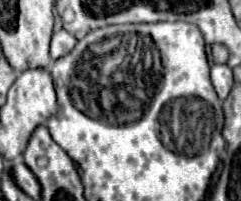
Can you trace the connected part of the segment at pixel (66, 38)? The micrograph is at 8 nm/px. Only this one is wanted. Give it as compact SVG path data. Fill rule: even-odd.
M65 29L53 33L53 37L51 37L51 57L59 59L59 57L67 55L75 47L75 43L77 43L77 39L71 33L67 33Z

